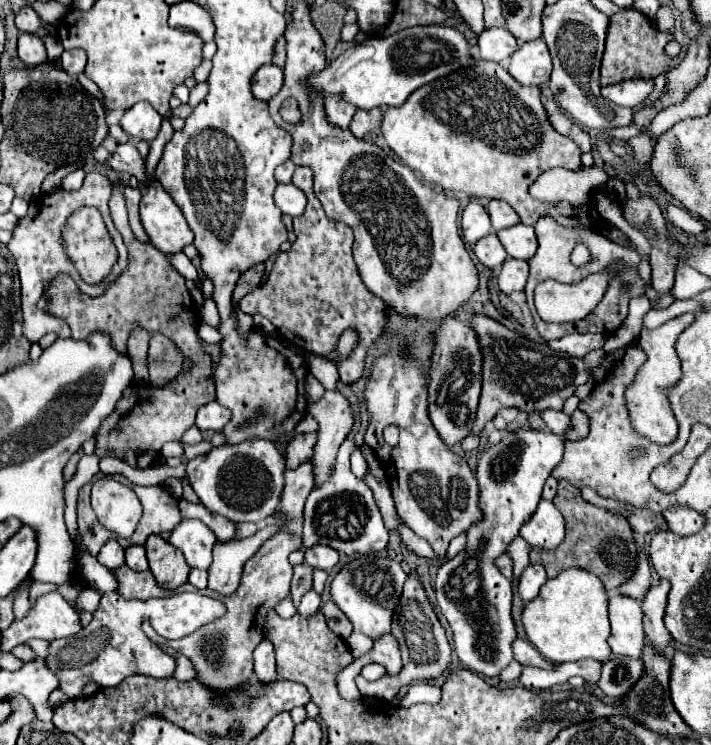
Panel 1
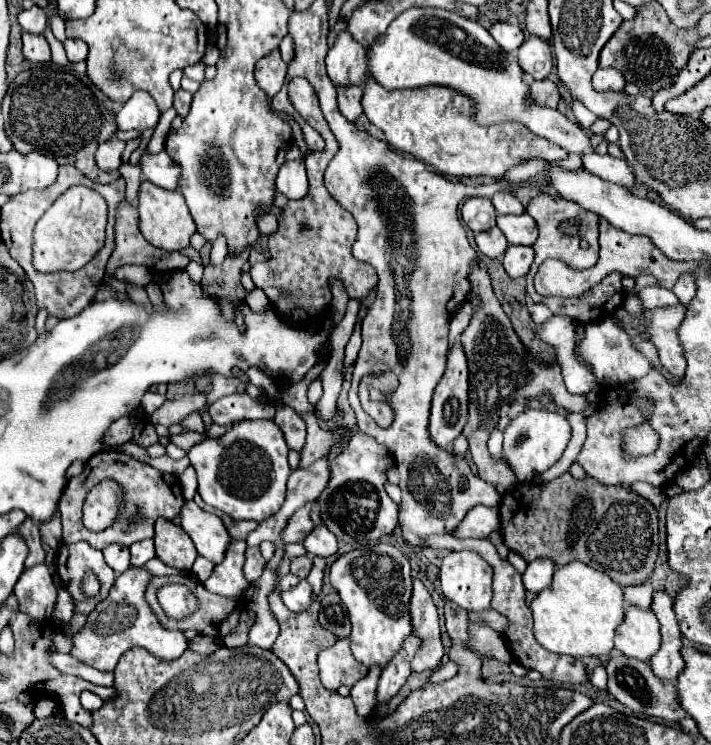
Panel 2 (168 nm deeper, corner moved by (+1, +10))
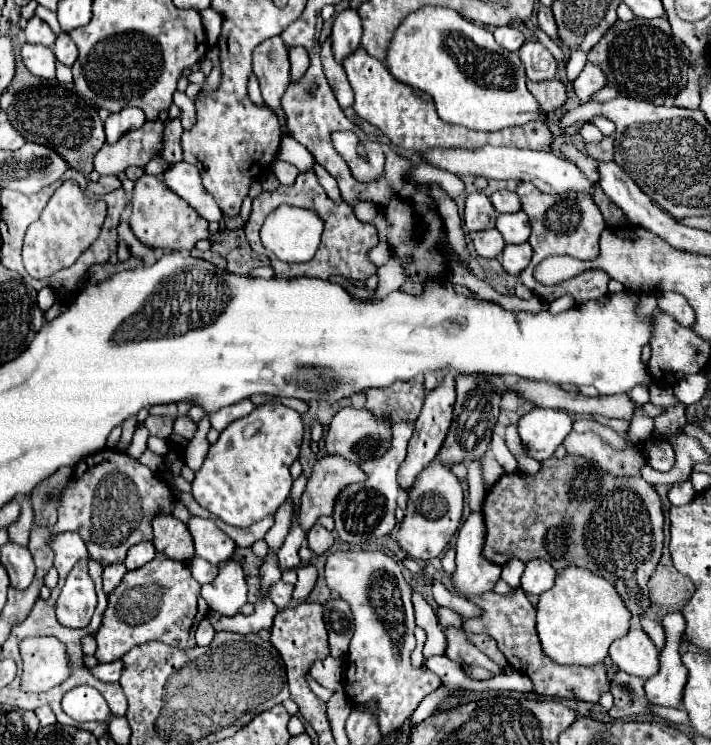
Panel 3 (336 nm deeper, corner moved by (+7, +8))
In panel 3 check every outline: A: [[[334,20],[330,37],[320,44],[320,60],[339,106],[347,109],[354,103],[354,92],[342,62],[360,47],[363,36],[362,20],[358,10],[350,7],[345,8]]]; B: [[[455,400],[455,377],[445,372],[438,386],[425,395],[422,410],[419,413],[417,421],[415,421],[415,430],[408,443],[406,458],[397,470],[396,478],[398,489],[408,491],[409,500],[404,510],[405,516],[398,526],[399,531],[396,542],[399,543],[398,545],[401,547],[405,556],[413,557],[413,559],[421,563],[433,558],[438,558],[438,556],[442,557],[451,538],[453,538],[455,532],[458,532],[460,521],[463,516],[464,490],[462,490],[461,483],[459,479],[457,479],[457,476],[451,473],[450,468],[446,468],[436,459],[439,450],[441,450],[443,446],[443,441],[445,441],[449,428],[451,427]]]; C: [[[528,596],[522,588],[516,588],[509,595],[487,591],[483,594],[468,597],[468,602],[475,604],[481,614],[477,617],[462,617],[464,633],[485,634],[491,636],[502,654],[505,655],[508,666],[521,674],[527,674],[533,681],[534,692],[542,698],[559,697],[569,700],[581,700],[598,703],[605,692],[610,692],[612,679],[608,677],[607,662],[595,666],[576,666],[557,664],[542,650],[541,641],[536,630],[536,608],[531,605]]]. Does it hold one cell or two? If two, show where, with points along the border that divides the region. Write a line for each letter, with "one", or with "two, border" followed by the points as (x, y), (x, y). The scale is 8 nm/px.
A: two, border (330, 36), (332, 54), (341, 63)
B: two, border (435, 459), (413, 480), (408, 490)
C: one

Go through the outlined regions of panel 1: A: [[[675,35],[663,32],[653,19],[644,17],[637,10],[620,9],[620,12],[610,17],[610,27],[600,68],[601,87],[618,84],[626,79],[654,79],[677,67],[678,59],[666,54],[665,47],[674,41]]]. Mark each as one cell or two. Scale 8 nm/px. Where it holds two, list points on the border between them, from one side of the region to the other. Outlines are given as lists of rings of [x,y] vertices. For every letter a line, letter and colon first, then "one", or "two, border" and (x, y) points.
A: one

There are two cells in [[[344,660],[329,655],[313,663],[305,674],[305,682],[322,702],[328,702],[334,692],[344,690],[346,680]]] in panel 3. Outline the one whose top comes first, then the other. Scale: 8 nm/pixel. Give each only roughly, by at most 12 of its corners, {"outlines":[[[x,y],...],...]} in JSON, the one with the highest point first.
{"outlines":[[[327,656],[311,665],[318,684],[344,690],[345,659]],[[307,671],[305,682],[322,702],[333,696],[332,690],[318,684]]]}

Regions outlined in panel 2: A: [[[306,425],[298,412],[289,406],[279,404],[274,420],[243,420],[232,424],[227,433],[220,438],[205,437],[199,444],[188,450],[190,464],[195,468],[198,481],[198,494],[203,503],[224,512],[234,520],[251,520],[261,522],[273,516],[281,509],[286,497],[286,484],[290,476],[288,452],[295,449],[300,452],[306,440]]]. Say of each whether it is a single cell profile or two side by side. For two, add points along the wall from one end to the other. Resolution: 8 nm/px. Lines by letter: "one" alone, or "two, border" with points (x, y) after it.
A: two, border (274, 420), (283, 434), (285, 443), (290, 448)

